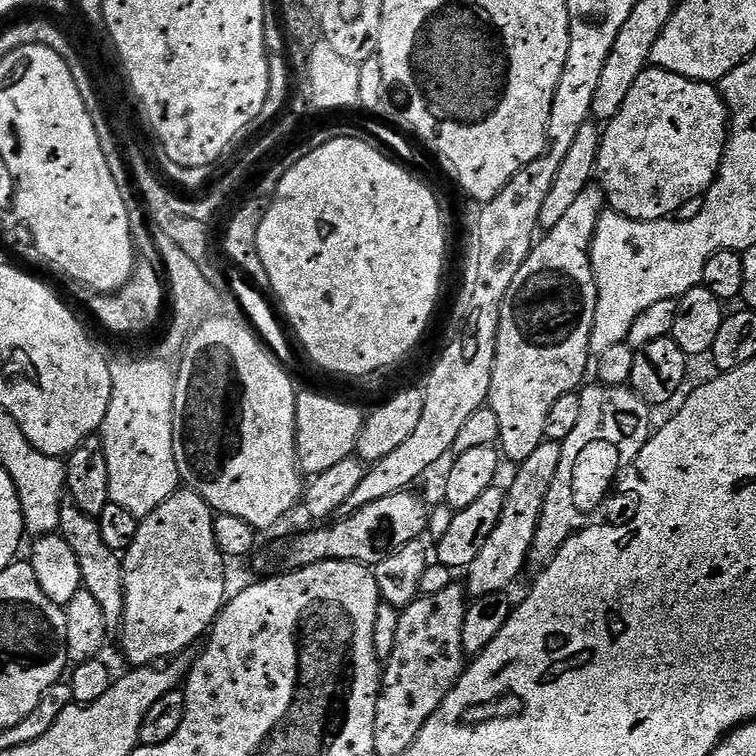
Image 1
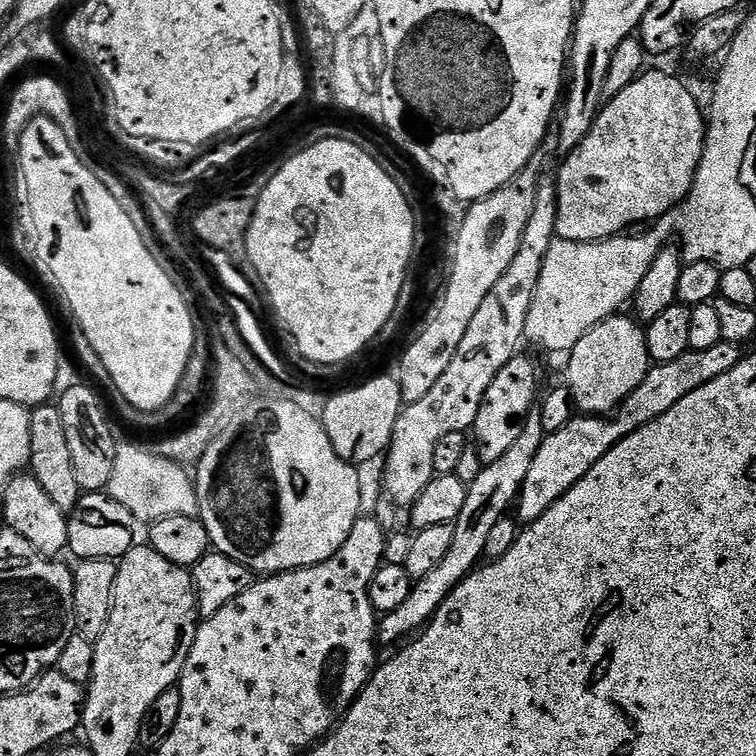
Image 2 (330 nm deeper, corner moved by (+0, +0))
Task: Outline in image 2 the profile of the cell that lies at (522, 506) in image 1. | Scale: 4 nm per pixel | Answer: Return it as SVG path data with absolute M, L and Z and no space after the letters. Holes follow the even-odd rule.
M727 342L710 346L710 350L690 350L682 354L682 358L674 358L674 362L656 364L649 368L642 386L638 386L638 390L634 390L634 394L624 400L611 418L600 414L580 414L575 420L562 426L562 430L547 433L534 458L534 466L530 466L530 474L526 474L524 487L520 489L519 519L524 519L523 523L529 525L542 518L542 514L546 514L550 506L557 504L623 436L654 422L654 418L662 418L662 414L666 414L670 406L678 406L678 402L686 398L686 394L698 390L698 386L706 386L706 382L714 382L718 374L726 374L726 370L730 370L740 359L741 345Z

